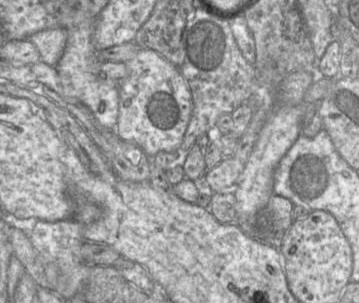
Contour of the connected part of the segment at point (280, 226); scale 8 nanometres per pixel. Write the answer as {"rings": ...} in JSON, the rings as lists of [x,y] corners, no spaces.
{"rings":[[[273,194],[257,216],[254,229],[245,233],[253,239],[280,248],[292,222],[294,204],[287,198]]]}

